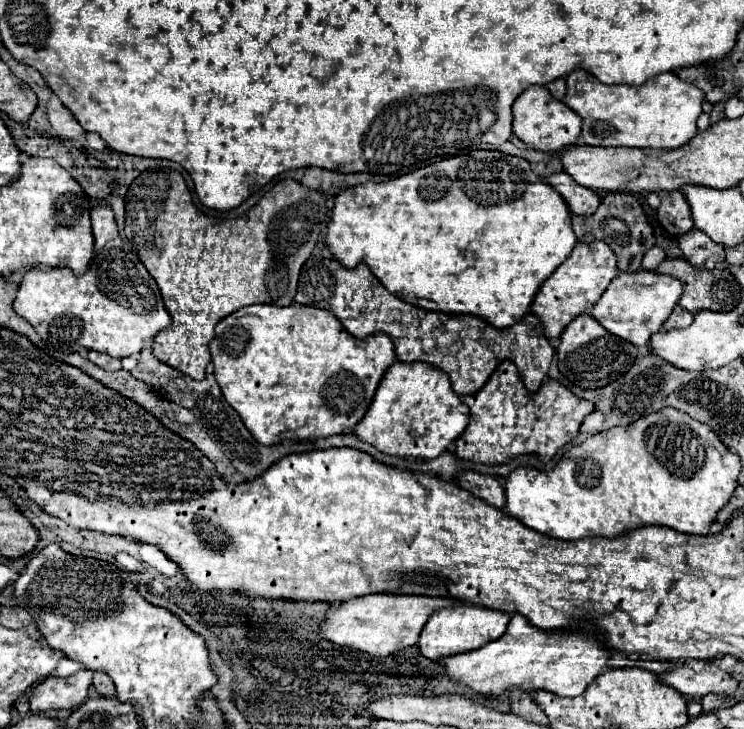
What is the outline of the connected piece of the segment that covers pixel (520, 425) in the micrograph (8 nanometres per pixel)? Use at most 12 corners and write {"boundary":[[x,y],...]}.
{"boundary":[[503,361],[465,395],[457,457],[547,463],[595,411],[555,379],[525,389]]}

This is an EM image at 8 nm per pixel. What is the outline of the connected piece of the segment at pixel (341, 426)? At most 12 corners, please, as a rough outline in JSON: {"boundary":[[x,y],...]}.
{"boundary":[[259,303],[217,323],[223,397],[261,445],[353,433],[387,333]]}

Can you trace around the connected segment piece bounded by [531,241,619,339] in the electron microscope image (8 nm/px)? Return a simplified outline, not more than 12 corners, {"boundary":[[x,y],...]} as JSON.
{"boundary":[[603,241],[577,243],[531,311],[555,339],[617,277]]}

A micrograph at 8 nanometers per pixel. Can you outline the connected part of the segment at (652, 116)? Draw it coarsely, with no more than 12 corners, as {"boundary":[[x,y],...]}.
{"boundary":[[675,73],[641,87],[567,75],[581,137],[677,149],[705,95]]}

